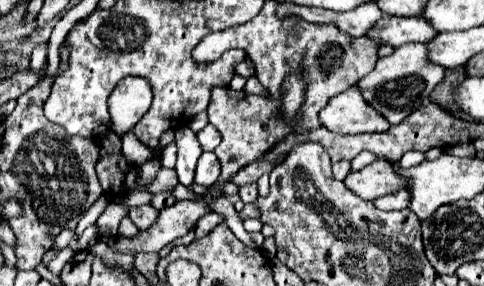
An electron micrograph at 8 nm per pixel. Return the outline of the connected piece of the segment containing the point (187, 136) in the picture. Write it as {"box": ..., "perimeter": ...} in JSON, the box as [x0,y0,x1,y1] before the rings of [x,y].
{"box":[176,126,202,186],"perimeter":[[[186,126],[176,130],[178,144],[178,180],[182,186],[190,186],[194,182],[194,168],[202,154],[202,148],[196,140],[196,134]]]}

